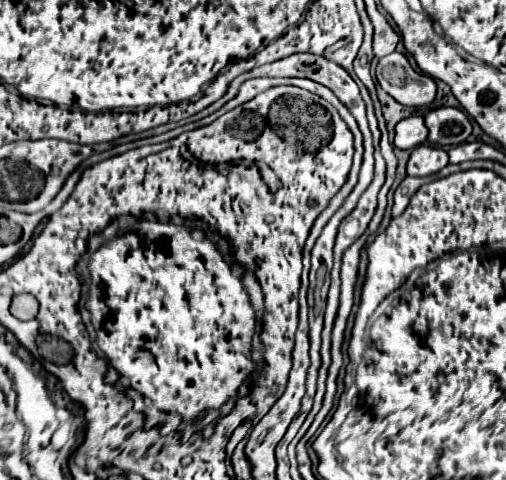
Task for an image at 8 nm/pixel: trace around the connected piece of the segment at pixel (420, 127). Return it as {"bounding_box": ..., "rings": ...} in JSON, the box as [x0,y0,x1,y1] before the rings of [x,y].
{"bounding_box":[395,116,427,148],"rings":[[[409,116],[401,120],[395,128],[395,146],[397,148],[415,148],[427,140],[427,126],[421,116]]]}

